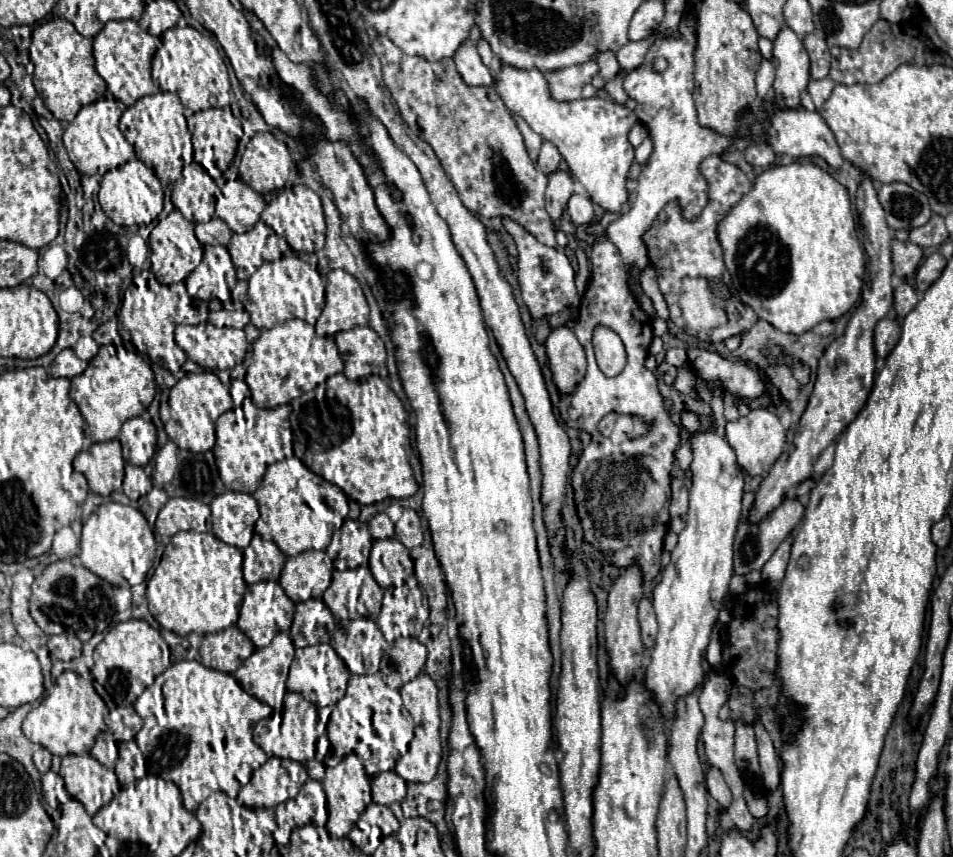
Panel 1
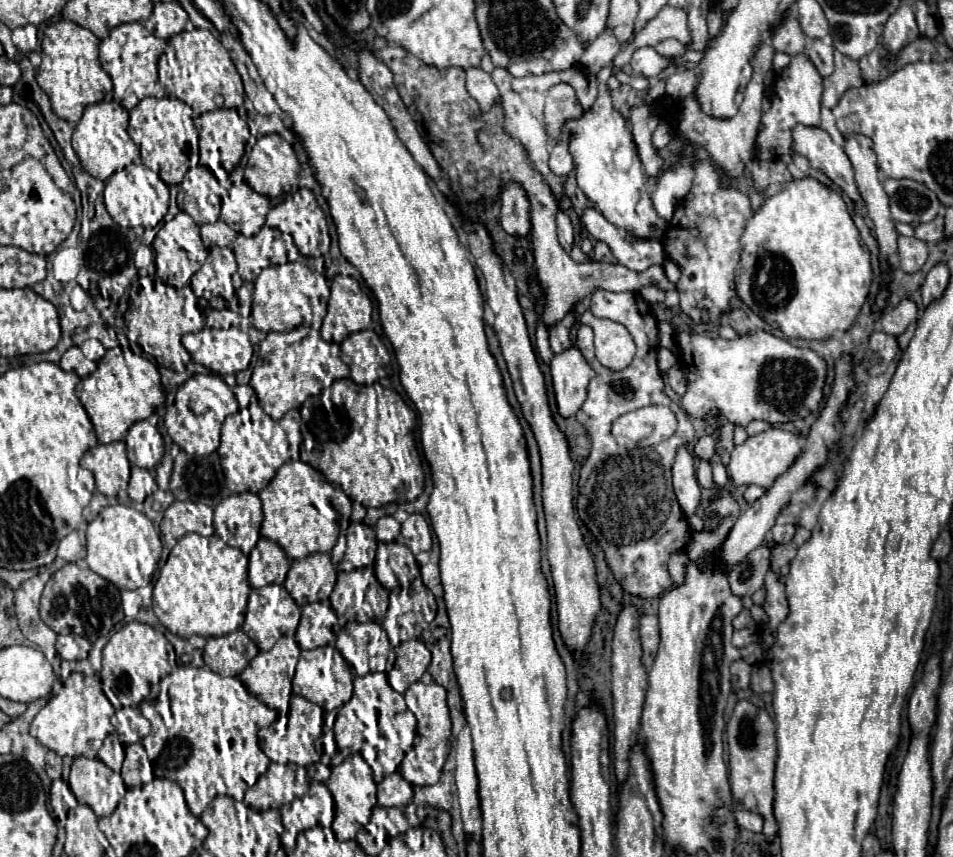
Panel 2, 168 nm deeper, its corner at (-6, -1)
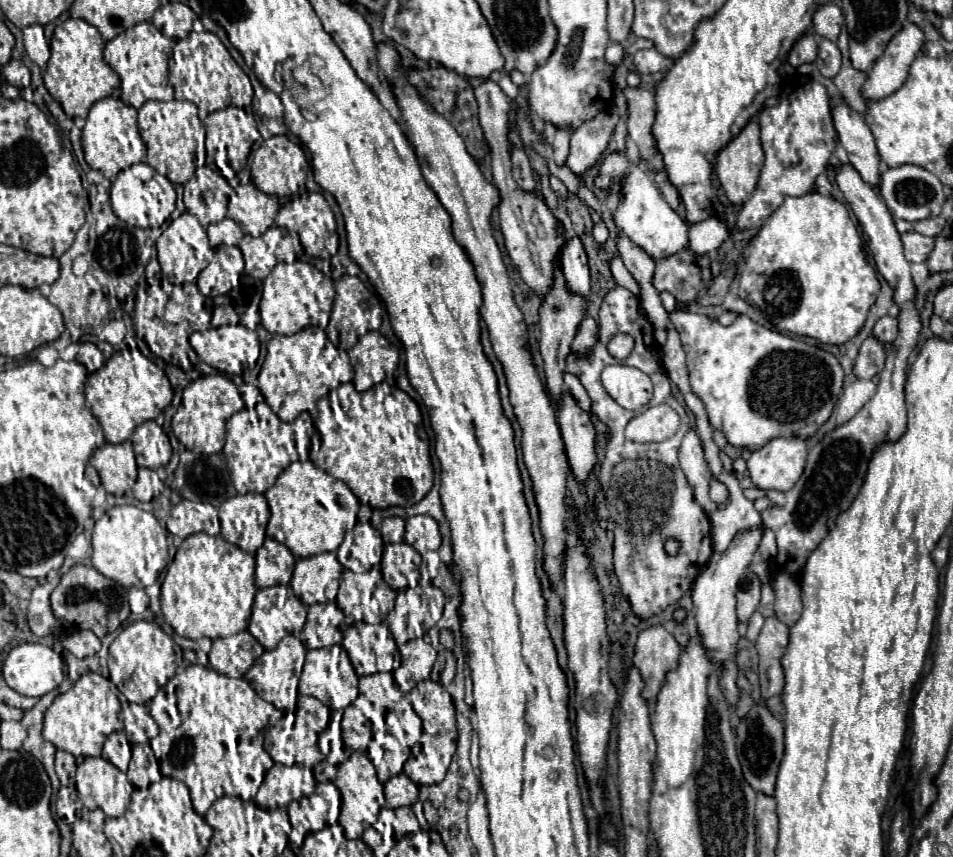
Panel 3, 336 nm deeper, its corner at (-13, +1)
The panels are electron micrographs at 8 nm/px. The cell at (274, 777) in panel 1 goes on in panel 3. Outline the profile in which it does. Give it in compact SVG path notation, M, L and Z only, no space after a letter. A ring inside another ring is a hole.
M274 763L274 767L264 777L264 785L258 789L256 803L262 809L286 807L290 801L309 796L315 788L316 780L312 770L301 765L286 767Z

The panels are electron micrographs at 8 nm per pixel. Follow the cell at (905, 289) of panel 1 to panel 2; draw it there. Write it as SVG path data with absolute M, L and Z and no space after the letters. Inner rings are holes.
M903 299L897 307L883 311L883 315L879 319L879 325L881 325L883 333L899 337L907 329L907 325L913 323L915 319L917 319L915 303L911 299Z

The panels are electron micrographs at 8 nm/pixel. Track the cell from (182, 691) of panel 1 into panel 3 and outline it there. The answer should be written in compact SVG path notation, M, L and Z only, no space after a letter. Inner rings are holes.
M188 665L152 699L150 713L160 727L160 733L150 739L160 771L188 785L194 809L200 815L204 815L216 799L230 795L234 791L232 783L242 801L252 799L266 771L274 765L264 751L264 733L282 713L272 703L260 699L246 679L226 677L212 667ZM216 719L222 719L222 725L214 723ZM222 729L228 737L222 737Z

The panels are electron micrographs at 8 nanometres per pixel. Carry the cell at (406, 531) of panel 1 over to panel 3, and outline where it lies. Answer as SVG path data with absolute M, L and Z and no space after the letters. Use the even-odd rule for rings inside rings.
M414 515L406 519L406 535L404 541L412 545L418 553L426 553L430 549L438 549L442 543L438 523L428 515Z

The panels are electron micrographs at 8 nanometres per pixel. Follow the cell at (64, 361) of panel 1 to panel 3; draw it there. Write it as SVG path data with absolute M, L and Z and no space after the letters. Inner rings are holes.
M82 343L76 355L76 361L80 361L88 369L88 373L94 373L104 365L104 355L94 343Z

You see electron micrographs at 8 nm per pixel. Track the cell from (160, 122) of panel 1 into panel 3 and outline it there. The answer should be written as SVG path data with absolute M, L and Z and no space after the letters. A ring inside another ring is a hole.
M146 101L138 110L137 122L139 132L144 141L144 149L147 148L146 162L160 175L165 175L172 183L186 183L197 167L206 162L205 138L206 130L198 117L196 105L190 101Z

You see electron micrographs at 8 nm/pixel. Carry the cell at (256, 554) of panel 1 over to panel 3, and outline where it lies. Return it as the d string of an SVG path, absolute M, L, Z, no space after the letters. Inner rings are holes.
M266 537L264 545L256 551L256 585L288 585L294 571L294 555L282 543L272 537Z

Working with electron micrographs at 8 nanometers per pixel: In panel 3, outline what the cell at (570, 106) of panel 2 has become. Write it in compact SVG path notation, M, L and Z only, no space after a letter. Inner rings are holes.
M556 129L556 133L554 133L552 149L554 149L554 161L556 161L556 165L564 165L566 163L570 135L572 135L572 129Z

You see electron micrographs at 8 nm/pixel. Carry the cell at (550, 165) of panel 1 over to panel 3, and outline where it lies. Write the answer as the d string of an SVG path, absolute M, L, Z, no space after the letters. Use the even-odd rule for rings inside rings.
M610 109L608 113L598 113L592 121L584 121L584 125L572 133L570 155L566 161L572 173L582 175L604 155L618 119L620 117Z

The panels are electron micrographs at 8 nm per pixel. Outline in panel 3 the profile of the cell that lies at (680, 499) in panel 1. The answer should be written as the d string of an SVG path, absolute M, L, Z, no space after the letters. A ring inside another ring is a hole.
M688 431L682 445L680 445L680 467L684 469L684 475L688 479L688 485L692 485L694 497L698 501L698 505L706 511L712 513L716 511L716 503L710 499L708 495L708 465L704 461L704 449L700 445L700 437L694 431Z

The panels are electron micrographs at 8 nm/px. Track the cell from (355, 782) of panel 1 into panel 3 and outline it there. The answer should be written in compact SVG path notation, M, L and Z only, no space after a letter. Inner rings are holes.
M357 751L350 755L350 759L346 763L338 765L338 777L336 777L334 785L338 787L338 791L342 795L338 823L344 827L344 835L348 839L360 839L364 829L376 823L378 811L385 806L384 785L378 781L376 769L368 755Z

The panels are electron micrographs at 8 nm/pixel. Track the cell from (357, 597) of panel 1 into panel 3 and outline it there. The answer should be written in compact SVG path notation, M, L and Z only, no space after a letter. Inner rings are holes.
M379 565L359 574L344 569L336 603L344 611L348 625L352 625L352 621L364 621L368 624L377 624L386 621L386 615L393 609L395 599L396 591L385 583Z

